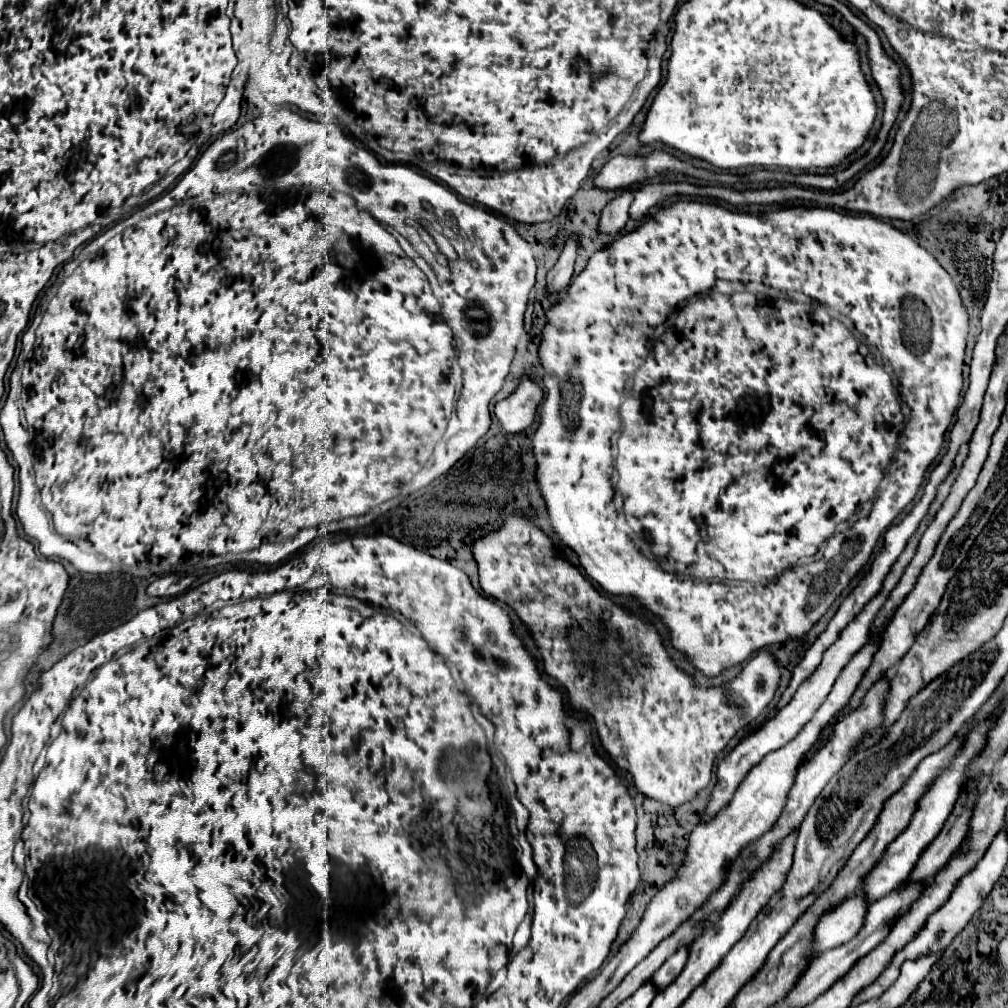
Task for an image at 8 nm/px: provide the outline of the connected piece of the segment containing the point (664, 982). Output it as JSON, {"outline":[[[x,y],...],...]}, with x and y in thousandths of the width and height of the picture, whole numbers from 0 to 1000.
{"outline":[[[674,940],[674,944],[670,944],[664,952],[660,952],[660,956],[648,966],[646,974],[654,984],[660,982],[676,966],[676,960],[680,958],[680,948],[682,948],[682,940]]]}

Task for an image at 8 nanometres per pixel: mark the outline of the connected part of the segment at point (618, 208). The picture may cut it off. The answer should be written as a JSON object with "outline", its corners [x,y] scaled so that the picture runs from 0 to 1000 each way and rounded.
{"outline":[[[618,188],[612,196],[608,196],[596,210],[594,228],[600,230],[600,232],[614,230],[620,224],[620,220],[624,218],[626,200],[628,200],[628,190],[626,188]]]}

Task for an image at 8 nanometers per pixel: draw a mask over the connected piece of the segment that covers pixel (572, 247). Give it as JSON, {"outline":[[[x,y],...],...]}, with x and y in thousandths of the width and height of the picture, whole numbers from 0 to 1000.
{"outline":[[[566,232],[561,240],[561,246],[559,246],[553,262],[543,272],[543,288],[545,290],[555,290],[566,280],[570,256],[572,256],[572,246],[574,246],[574,234]]]}

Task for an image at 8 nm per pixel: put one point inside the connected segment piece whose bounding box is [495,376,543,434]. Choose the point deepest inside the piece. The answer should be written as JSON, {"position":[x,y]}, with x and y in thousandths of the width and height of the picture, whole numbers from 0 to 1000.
{"position":[511,410]}

